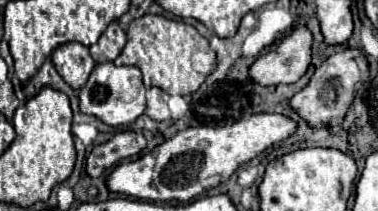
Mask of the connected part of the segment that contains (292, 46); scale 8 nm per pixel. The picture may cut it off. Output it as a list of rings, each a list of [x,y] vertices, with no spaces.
[[[306,25],[294,27],[274,51],[260,55],[250,67],[250,75],[260,85],[296,83],[308,69],[312,55],[312,33]]]

